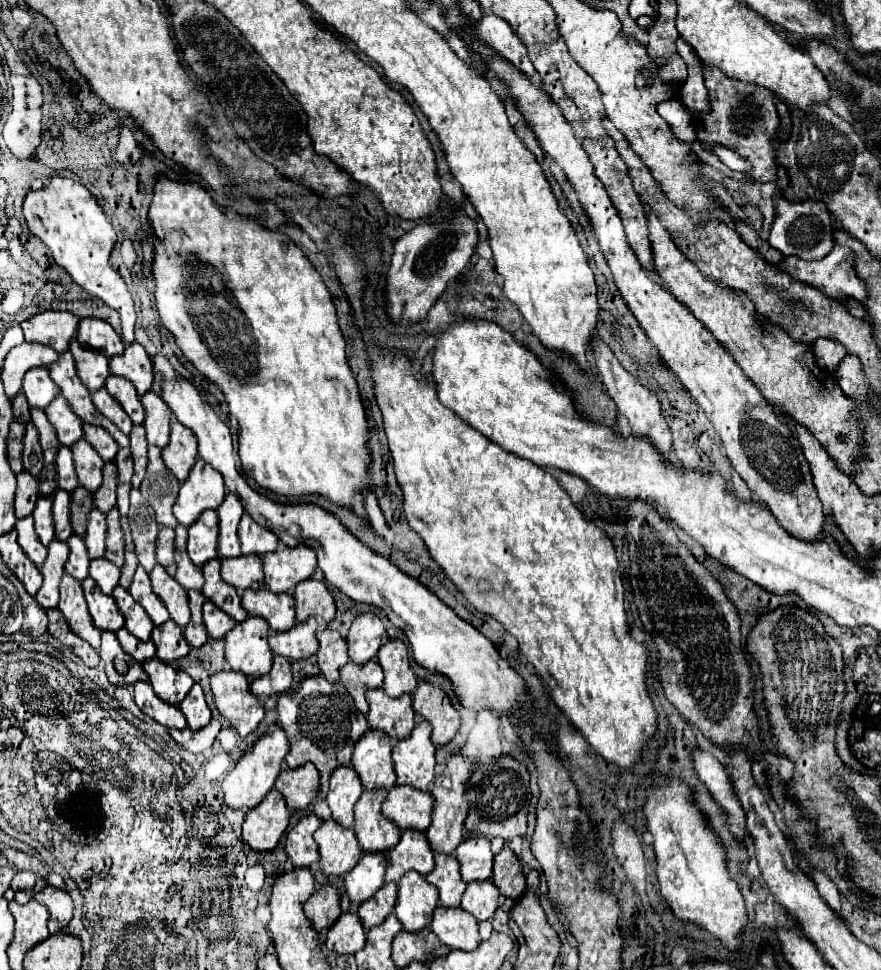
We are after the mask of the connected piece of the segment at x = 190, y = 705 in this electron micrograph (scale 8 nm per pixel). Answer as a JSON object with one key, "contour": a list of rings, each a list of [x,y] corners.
{"contour":[[[195,683],[191,687],[191,693],[183,699],[179,709],[183,711],[183,715],[187,719],[187,725],[191,729],[201,729],[211,721],[211,709],[205,701],[205,695],[203,695],[203,689],[201,689],[199,683]]]}

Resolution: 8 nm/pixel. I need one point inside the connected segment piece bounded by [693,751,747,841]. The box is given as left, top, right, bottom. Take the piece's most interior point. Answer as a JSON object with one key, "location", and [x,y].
{"location":[710,770]}

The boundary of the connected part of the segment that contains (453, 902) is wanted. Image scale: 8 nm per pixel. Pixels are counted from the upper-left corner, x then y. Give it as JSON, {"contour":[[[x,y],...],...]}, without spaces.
{"contour":[[[437,853],[435,869],[427,875],[427,881],[439,889],[439,901],[447,907],[459,907],[461,895],[465,891],[465,883],[459,877],[459,863],[453,855]]]}

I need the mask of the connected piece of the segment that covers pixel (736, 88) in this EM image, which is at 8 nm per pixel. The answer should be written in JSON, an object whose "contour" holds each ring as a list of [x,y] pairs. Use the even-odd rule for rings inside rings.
{"contour":[[[701,61],[699,67],[705,79],[705,87],[709,91],[711,111],[697,117],[697,123],[695,123],[697,139],[707,141],[707,143],[721,143],[727,149],[739,153],[743,159],[749,159],[751,175],[755,177],[755,181],[759,183],[775,181],[777,179],[775,151],[779,147],[777,131],[781,127],[777,109],[773,105],[775,95],[769,89],[759,87],[755,83],[745,83],[735,77],[729,77],[723,71],[719,71],[715,65]]]}

